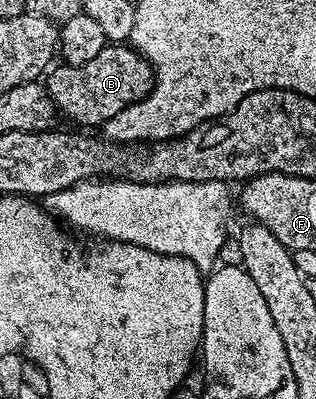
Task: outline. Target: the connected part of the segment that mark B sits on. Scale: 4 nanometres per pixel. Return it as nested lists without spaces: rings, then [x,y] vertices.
[[[108,43],[100,55],[95,55],[88,59],[88,63],[83,65],[59,64],[60,67],[51,68],[44,84],[46,90],[50,92],[50,97],[54,101],[54,108],[59,114],[62,113],[70,121],[75,121],[75,126],[86,127],[82,125],[105,126],[107,121],[112,120],[124,107],[144,99],[154,90],[154,67],[151,62],[147,61],[137,49],[126,43]]]

